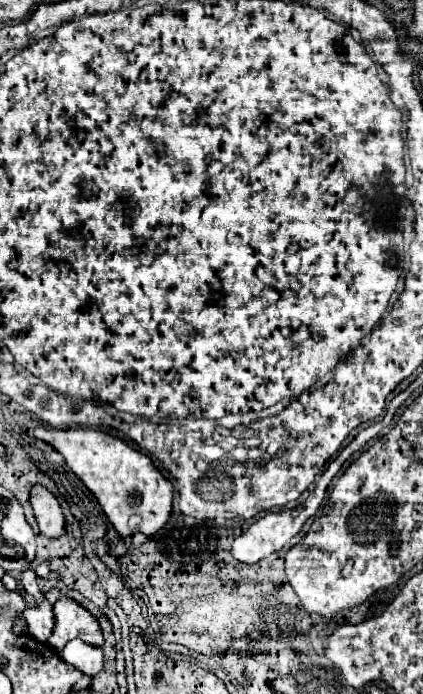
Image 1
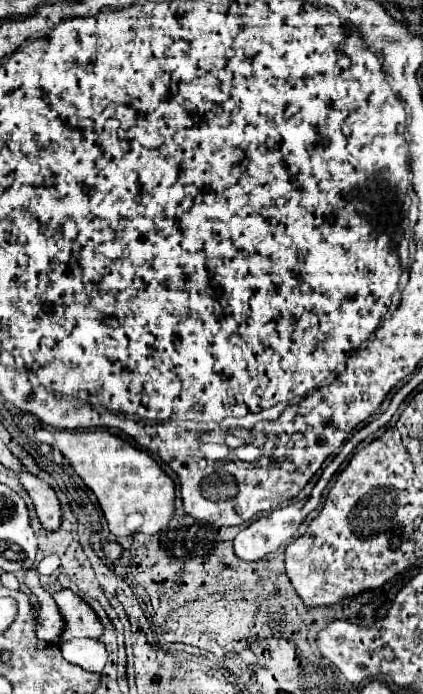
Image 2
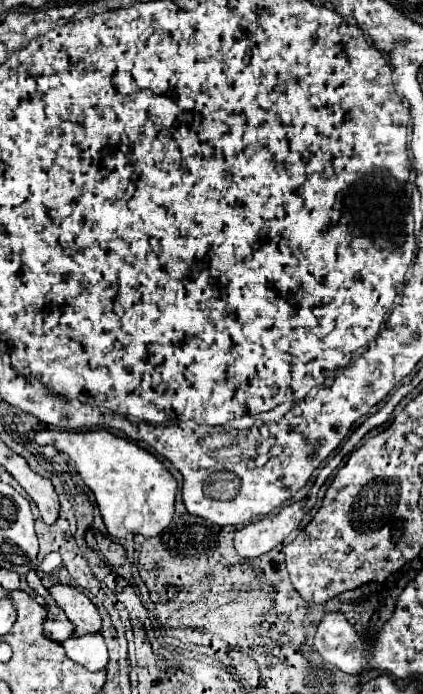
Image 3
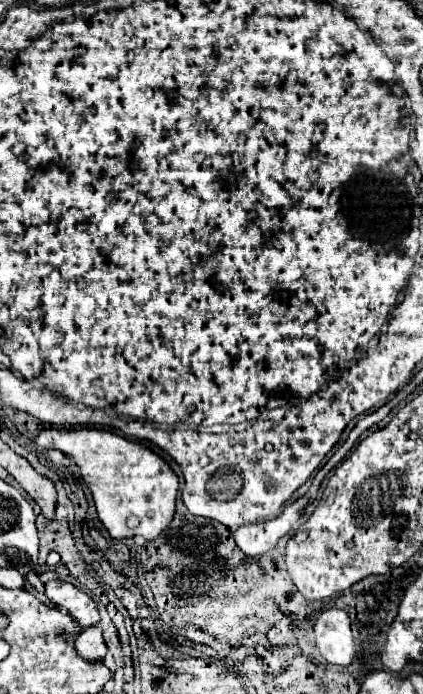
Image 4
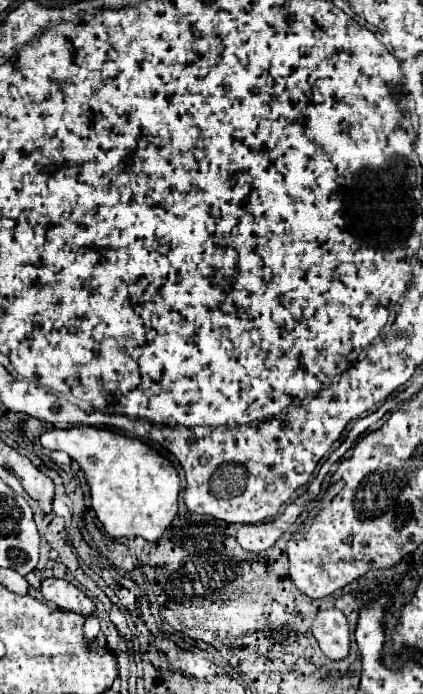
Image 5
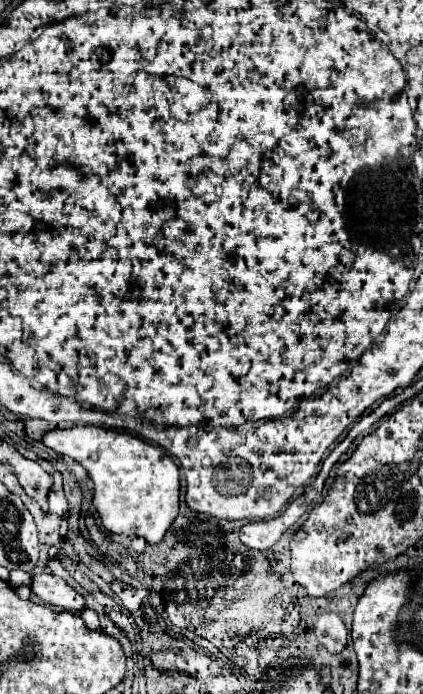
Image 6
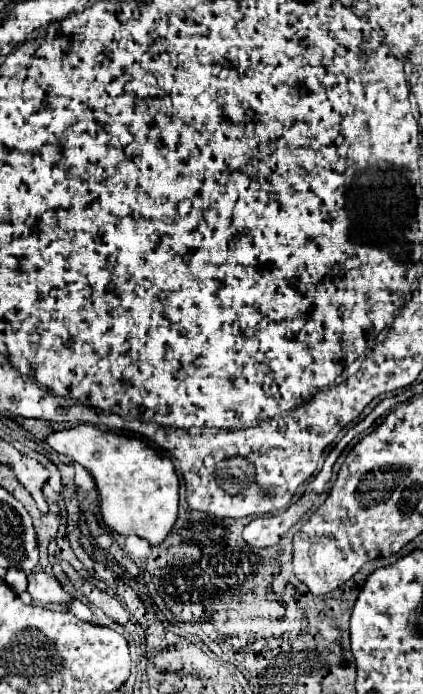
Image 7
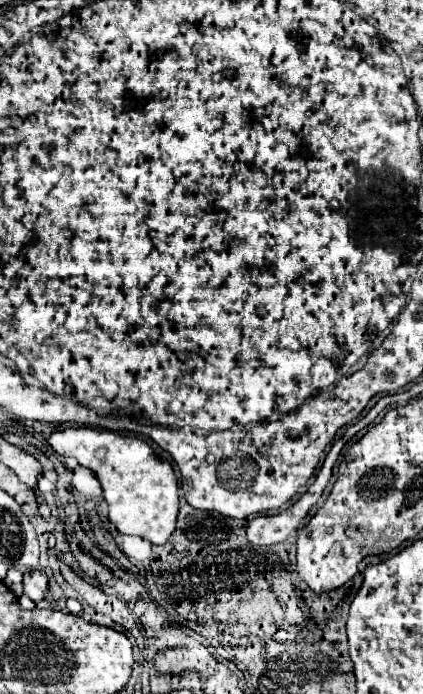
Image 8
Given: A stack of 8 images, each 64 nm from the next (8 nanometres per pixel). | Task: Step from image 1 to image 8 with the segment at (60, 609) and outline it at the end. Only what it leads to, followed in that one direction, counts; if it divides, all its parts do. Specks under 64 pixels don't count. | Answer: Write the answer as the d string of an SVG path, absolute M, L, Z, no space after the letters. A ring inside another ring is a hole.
M36 570L32 574L24 576L24 594L32 598L32 602L40 602L44 600L46 592L48 592L48 576L44 570Z

